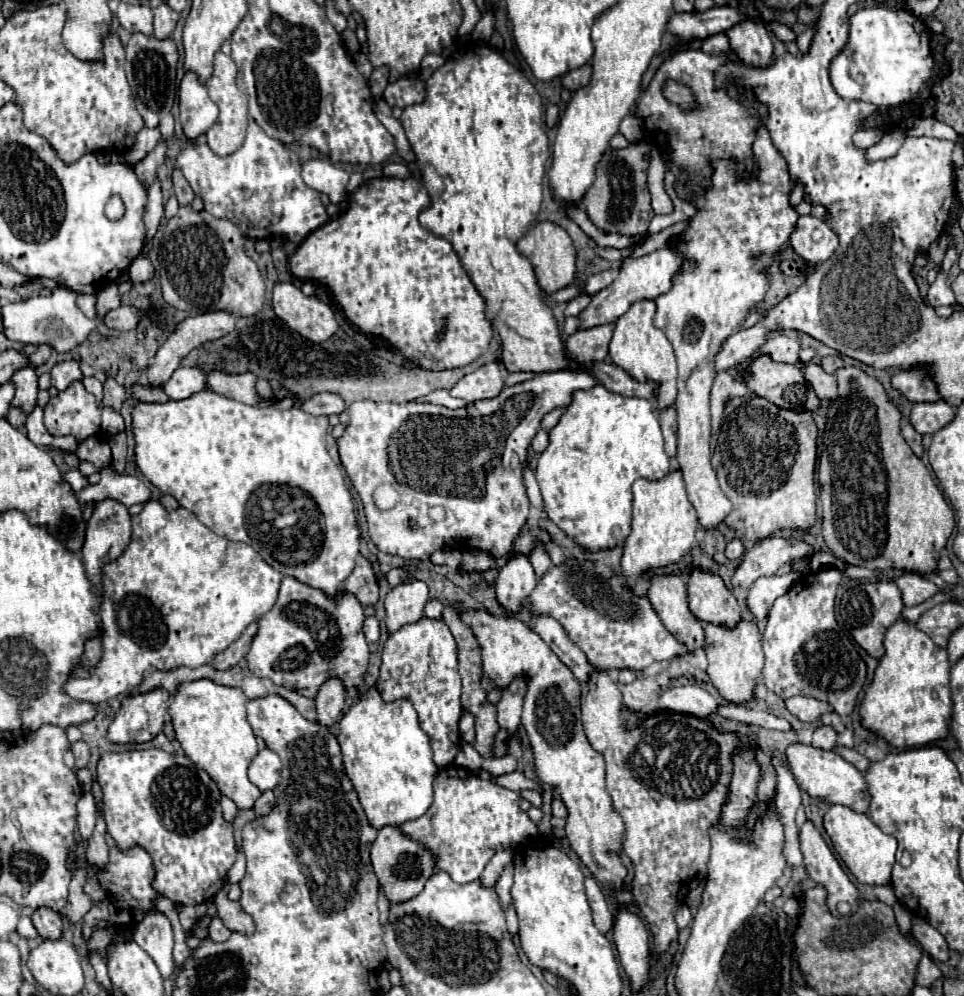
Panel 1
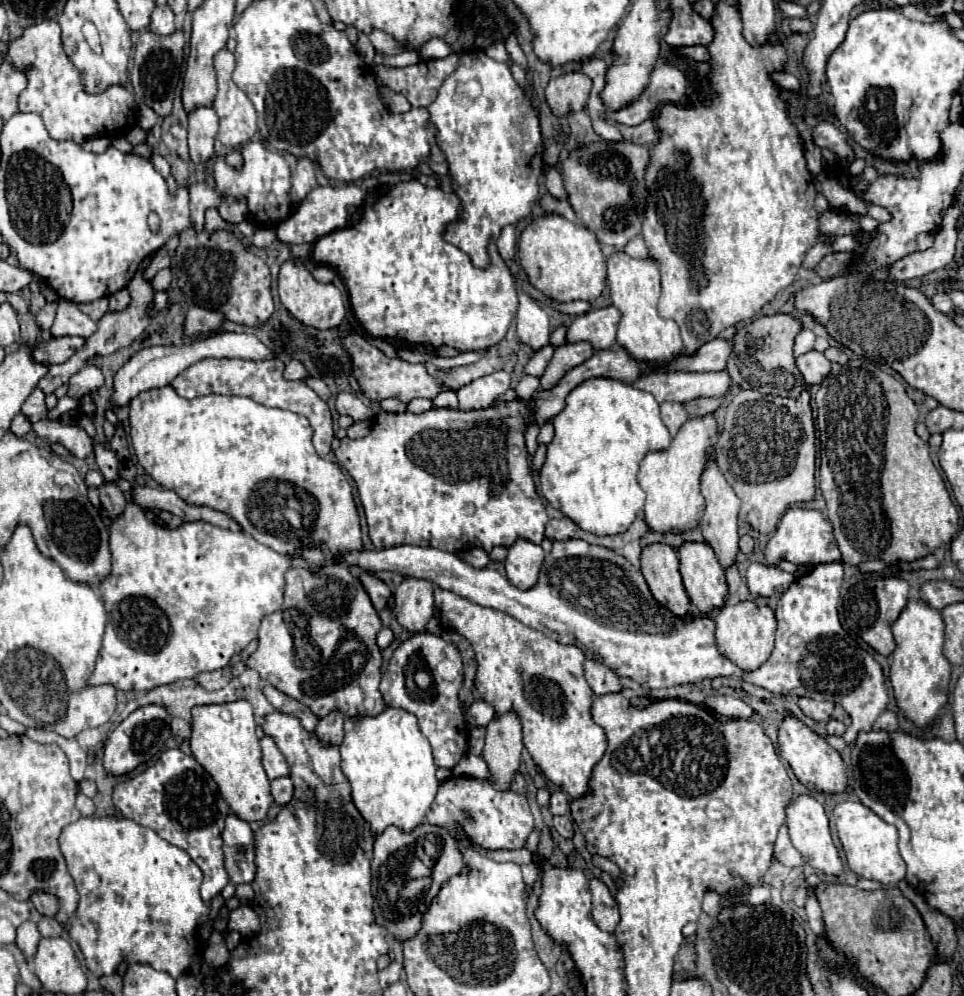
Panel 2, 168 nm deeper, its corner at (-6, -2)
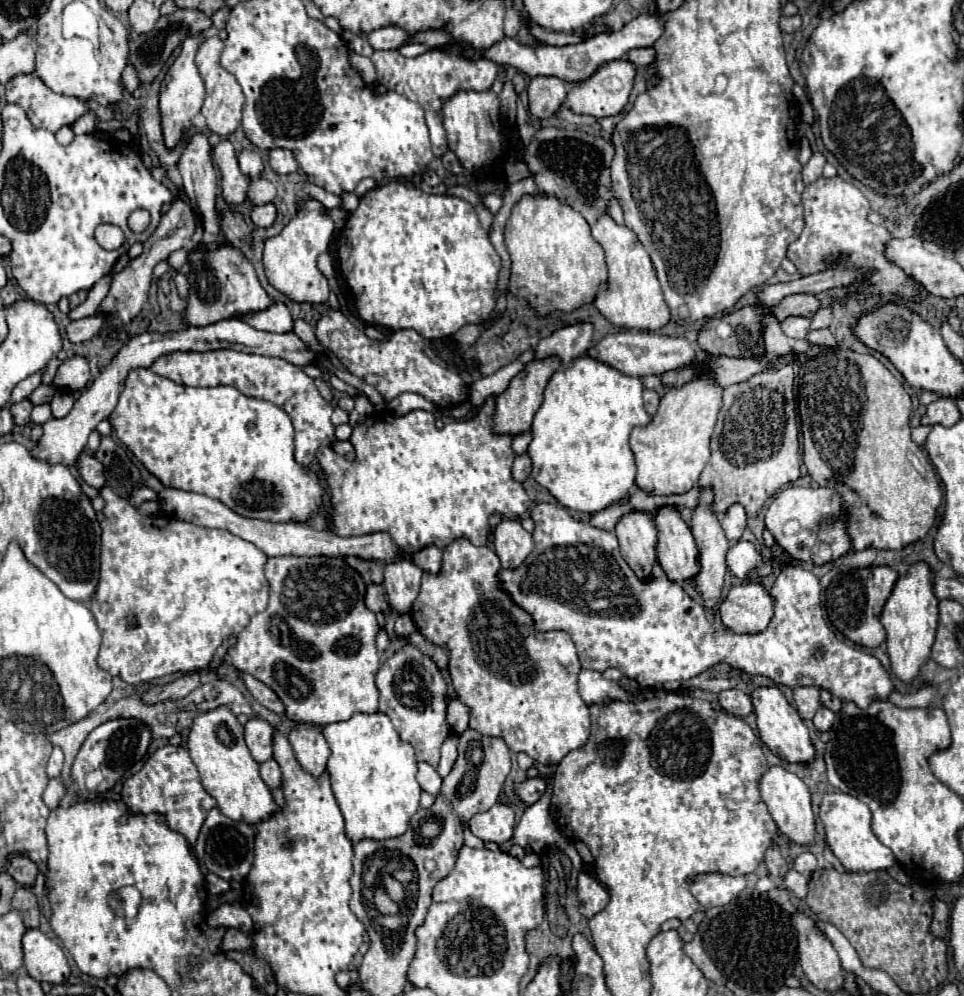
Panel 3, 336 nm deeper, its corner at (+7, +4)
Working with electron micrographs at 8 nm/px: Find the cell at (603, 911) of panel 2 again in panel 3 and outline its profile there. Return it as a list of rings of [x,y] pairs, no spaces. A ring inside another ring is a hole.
[[[588,872],[578,874],[578,900],[580,900],[580,912],[586,918],[592,918],[600,910],[606,908],[610,902],[610,894],[602,882],[598,882]]]

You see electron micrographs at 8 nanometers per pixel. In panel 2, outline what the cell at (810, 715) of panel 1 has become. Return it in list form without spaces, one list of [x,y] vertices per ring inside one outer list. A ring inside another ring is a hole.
[[[799,698],[799,708],[803,710],[805,716],[809,716],[817,722],[827,722],[831,718],[835,704],[833,702],[817,702],[811,698]]]

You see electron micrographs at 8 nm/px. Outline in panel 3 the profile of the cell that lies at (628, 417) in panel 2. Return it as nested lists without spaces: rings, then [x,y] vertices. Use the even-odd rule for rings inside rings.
[[[580,356],[566,370],[552,374],[544,390],[544,402],[532,422],[532,442],[528,446],[528,456],[532,460],[532,478],[540,486],[548,488],[560,506],[594,514],[628,494],[636,478],[634,454],[628,446],[628,436],[632,428],[646,426],[650,422],[650,416],[642,404],[642,390],[644,386],[640,378],[626,376],[590,356]]]

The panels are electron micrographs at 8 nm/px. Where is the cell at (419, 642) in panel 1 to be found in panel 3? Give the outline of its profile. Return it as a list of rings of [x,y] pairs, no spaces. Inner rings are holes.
[[[406,644],[380,668],[376,686],[380,690],[380,712],[390,716],[400,740],[412,744],[418,762],[428,762],[436,768],[440,746],[452,734],[446,722],[446,682],[438,666],[416,646]]]

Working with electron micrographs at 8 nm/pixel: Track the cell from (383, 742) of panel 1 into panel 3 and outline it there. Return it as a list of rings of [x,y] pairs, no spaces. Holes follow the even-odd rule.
[[[358,712],[350,720],[324,726],[322,736],[332,750],[328,774],[332,792],[346,822],[346,836],[352,842],[364,838],[388,840],[402,836],[420,802],[414,748],[398,738],[390,718],[382,712]]]

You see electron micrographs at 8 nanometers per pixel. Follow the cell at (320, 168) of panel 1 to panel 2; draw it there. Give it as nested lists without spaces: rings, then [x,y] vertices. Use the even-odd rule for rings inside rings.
[[[301,158],[297,162],[297,168],[293,172],[293,180],[291,180],[291,198],[293,202],[301,202],[315,186],[317,186],[317,172],[315,172],[315,164],[309,158]]]

